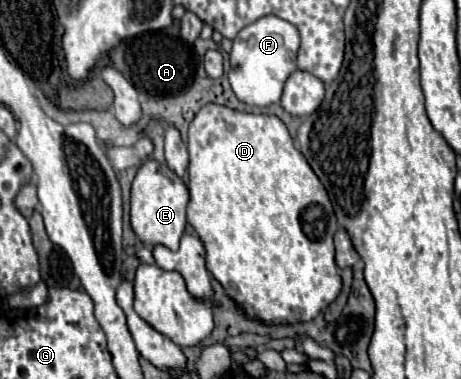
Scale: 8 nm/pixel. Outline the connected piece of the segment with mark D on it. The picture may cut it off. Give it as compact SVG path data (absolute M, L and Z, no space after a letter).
M206 103L192 119L188 129L188 153L190 153L190 167L188 167L188 223L194 227L196 235L204 243L206 249L206 267L208 271L224 285L228 295L234 301L240 301L246 309L248 317L258 317L268 323L284 323L284 321L310 321L314 319L322 309L326 309L340 293L342 279L338 275L338 267L334 263L334 233L338 229L338 221L334 217L328 193L324 191L324 185L304 159L304 155L294 147L294 141L286 129L286 125L276 115L266 113L246 113L236 111L218 103Z

